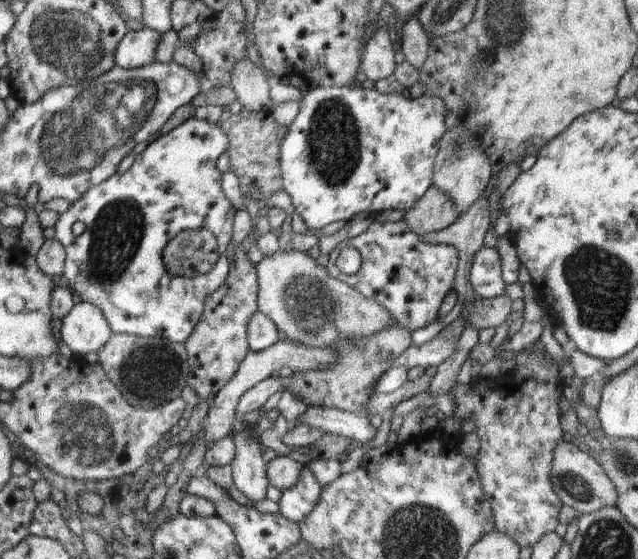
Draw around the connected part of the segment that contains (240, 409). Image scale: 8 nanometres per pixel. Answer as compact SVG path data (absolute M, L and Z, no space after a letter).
M292 375L287 378L266 378L254 384L239 399L236 413L248 413L265 407L269 397L276 392L283 392L292 381Z

